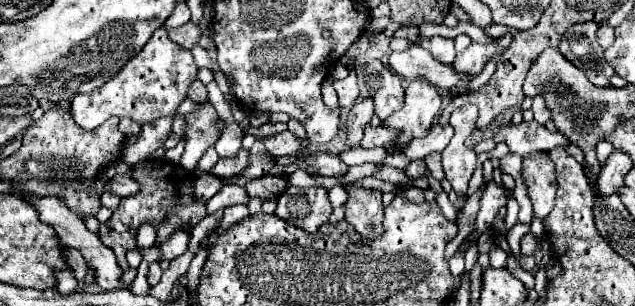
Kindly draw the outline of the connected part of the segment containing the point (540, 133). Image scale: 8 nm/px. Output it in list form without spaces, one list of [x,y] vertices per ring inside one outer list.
[[[512,121],[502,123],[498,131],[492,137],[496,143],[508,145],[510,151],[526,157],[532,151],[550,151],[558,145],[570,145],[568,137],[564,137],[560,131],[548,131],[544,125],[532,121],[532,123],[520,123],[514,125]]]

